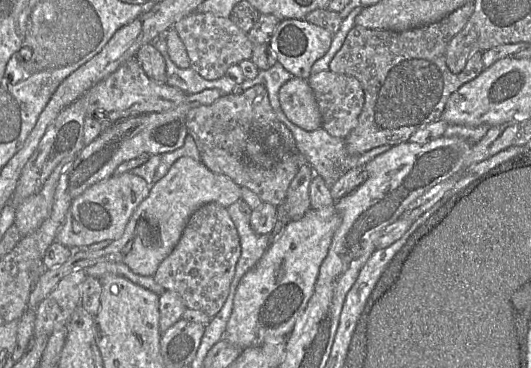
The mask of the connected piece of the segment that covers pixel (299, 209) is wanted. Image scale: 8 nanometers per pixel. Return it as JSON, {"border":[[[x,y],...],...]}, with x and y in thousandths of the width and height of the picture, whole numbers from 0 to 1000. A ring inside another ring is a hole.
{"border":[[[576,440],[565,446],[537,543],[544,598],[561,598],[586,568],[582,508],[593,473],[582,446]]]}

